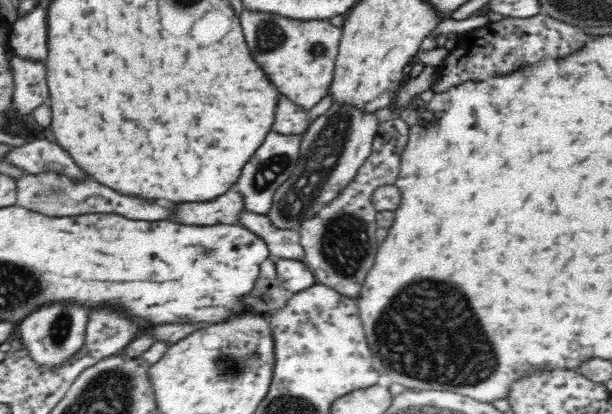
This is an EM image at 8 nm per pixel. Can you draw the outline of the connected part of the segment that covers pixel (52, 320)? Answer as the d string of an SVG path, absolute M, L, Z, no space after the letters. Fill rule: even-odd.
M68 301L48 302L44 306L33 310L28 314L17 326L20 340L22 344L29 349L31 356L35 362L41 366L59 366L66 362L75 352L83 346L85 340L85 330L87 326L87 310L86 306L81 303L71 303Z

